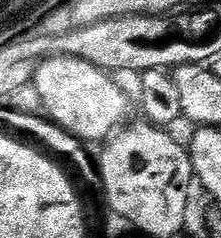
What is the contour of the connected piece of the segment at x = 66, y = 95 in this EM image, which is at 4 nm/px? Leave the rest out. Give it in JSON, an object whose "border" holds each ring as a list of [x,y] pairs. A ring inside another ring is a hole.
{"border":[[[52,55],[42,60],[37,65],[35,85],[37,84],[37,94],[41,98],[42,104],[49,111],[46,112],[48,119],[82,142],[90,142],[89,140],[108,141],[130,119],[130,117],[128,118],[129,96],[109,76],[112,75],[106,69],[96,68],[91,62],[80,60],[74,56]]]}

